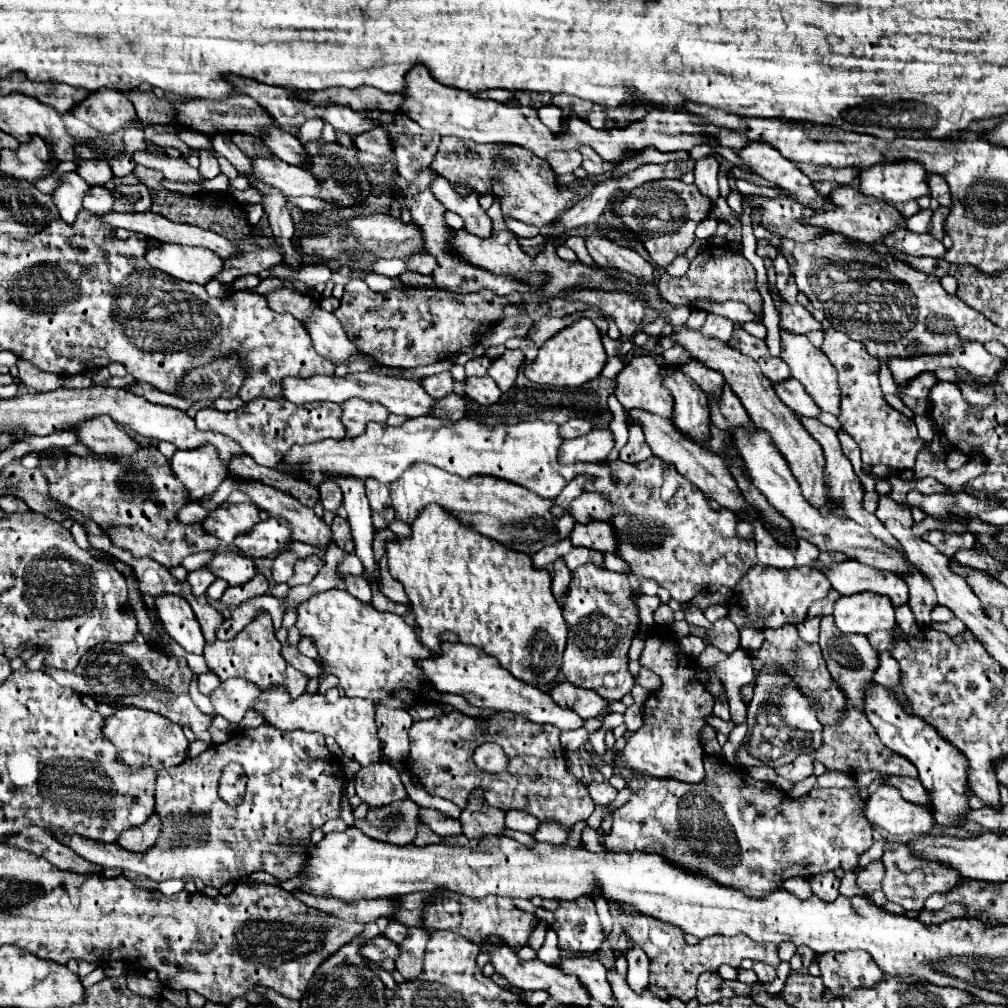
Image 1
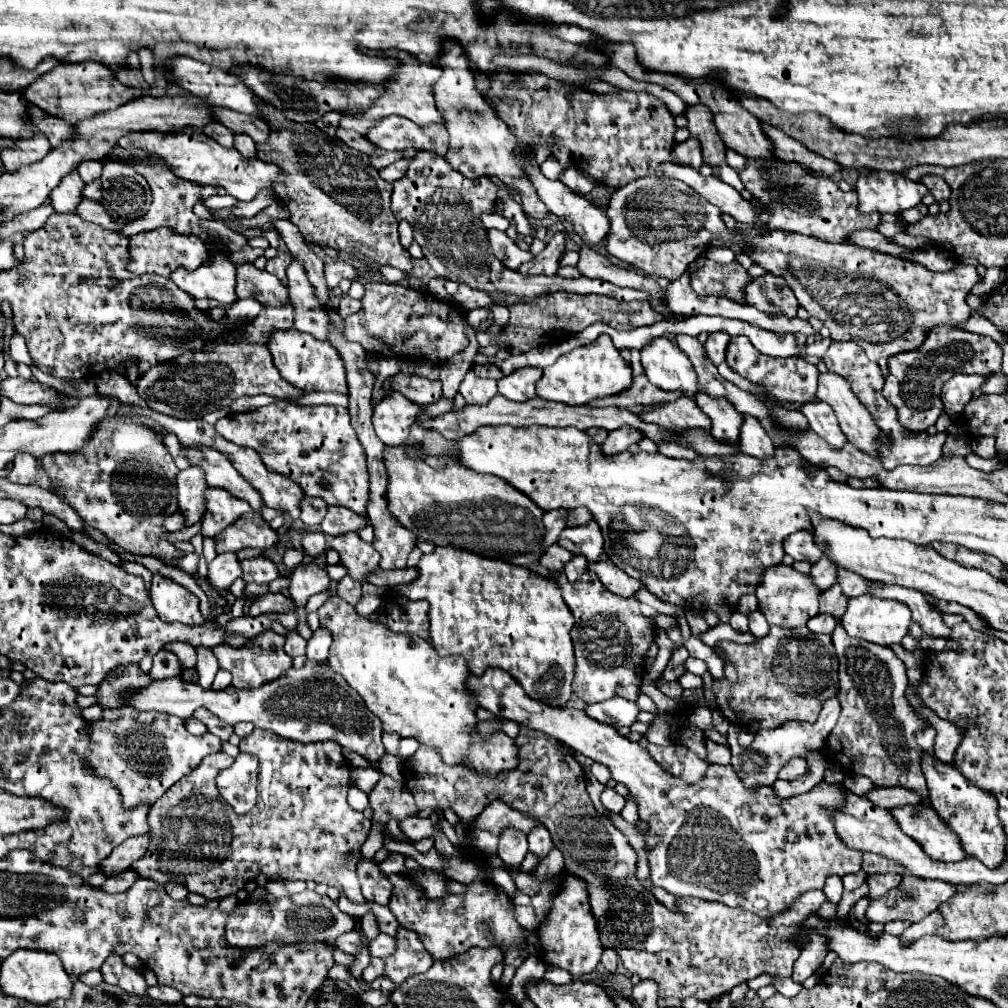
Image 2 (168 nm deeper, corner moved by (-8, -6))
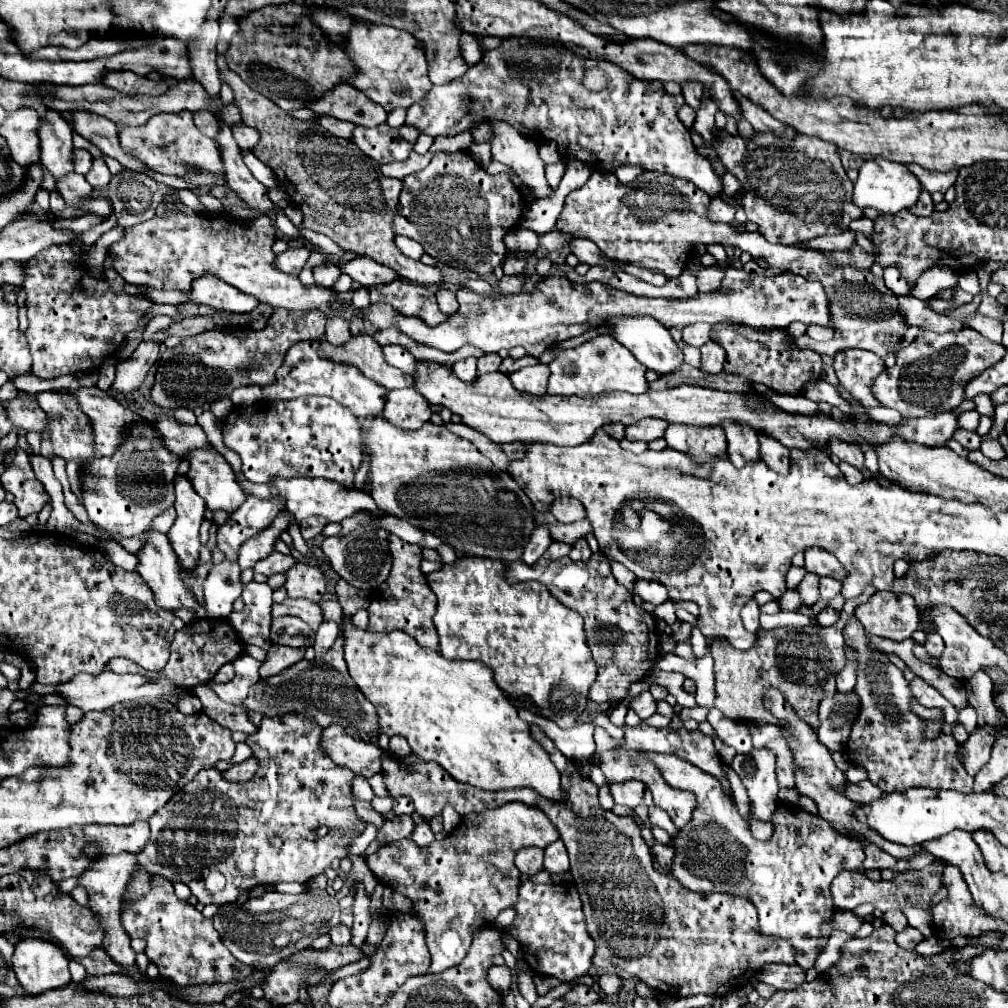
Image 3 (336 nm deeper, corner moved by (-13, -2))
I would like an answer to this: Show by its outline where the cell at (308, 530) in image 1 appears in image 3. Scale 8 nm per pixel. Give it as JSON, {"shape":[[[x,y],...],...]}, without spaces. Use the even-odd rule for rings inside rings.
{"shape":[[[160,415],[156,419],[156,427],[164,439],[164,445],[178,455],[178,459],[188,457],[188,453],[196,449],[210,449],[206,433],[200,425],[182,425],[172,415]]]}

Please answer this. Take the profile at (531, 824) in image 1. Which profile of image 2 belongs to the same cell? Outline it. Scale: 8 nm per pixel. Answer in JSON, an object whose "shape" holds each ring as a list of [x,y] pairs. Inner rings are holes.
{"shape":[[[535,827],[529,833],[529,851],[541,861],[549,855],[551,849],[553,849],[553,841],[549,837],[549,831],[545,827]]]}

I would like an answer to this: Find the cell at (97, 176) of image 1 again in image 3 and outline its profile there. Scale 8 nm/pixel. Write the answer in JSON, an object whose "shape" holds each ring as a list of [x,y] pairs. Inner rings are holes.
{"shape":[[[76,149],[74,153],[74,171],[80,175],[86,175],[92,167],[92,155],[86,149]]]}

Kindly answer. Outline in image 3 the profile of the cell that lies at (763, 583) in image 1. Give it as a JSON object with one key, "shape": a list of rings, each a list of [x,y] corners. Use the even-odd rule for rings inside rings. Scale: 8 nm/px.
{"shape":[[[786,589],[786,593],[778,599],[778,605],[780,605],[780,611],[798,611],[804,607],[796,589]]]}

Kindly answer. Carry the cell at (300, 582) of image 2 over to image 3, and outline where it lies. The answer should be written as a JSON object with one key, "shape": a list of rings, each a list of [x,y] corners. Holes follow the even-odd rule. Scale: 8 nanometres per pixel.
{"shape":[[[298,561],[288,573],[286,573],[286,591],[288,597],[302,597],[312,603],[318,603],[322,595],[326,593],[326,577],[320,571],[320,567],[312,563]]]}

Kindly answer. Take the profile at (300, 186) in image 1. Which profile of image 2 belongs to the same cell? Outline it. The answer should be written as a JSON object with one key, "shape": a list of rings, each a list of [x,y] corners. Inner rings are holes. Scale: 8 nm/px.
{"shape":[[[189,129],[189,131],[181,131],[181,133],[155,133],[155,131],[131,133],[131,135],[125,135],[119,139],[119,147],[127,149],[127,151],[135,151],[135,149],[151,151],[177,177],[181,177],[185,181],[193,181],[197,185],[221,187],[227,191],[227,195],[231,195],[239,201],[255,199],[255,195],[261,189],[271,187],[281,173],[277,169],[277,165],[269,165],[259,159],[241,157],[241,153],[237,153],[237,149],[225,149],[225,147],[217,145],[217,141],[209,139],[201,129]]]}

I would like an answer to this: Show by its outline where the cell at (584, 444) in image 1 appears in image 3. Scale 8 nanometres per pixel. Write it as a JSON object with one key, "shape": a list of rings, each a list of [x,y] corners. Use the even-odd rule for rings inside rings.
{"shape":[[[646,419],[646,421],[638,421],[634,425],[628,425],[624,429],[624,439],[628,441],[654,441],[658,437],[664,437],[664,431],[666,431],[666,425],[668,421],[662,421],[662,419]]]}

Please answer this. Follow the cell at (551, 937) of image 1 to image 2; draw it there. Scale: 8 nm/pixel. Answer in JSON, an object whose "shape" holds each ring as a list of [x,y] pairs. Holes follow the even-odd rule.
{"shape":[[[547,969],[543,979],[549,983],[555,983],[555,985],[567,985],[569,981],[573,981],[573,977],[563,969]]]}

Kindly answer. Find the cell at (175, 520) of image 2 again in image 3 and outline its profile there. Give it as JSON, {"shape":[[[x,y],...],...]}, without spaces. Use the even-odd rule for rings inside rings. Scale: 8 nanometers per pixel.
{"shape":[[[170,507],[170,509],[166,509],[162,515],[158,515],[158,517],[152,521],[152,529],[160,531],[160,533],[168,533],[170,527],[172,527],[172,523],[174,523],[174,519],[176,519],[176,509]]]}

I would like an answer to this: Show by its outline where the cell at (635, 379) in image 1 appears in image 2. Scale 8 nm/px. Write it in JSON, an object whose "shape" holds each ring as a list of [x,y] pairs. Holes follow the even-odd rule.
{"shape":[[[681,397],[673,403],[659,403],[659,407],[645,411],[639,417],[645,423],[655,423],[671,433],[683,433],[691,429],[705,429],[705,433],[711,433],[709,417],[705,417],[705,413],[697,409],[695,401],[689,397]]]}

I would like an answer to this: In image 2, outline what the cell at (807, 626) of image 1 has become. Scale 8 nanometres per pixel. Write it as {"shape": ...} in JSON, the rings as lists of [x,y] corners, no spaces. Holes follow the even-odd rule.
{"shape":[[[819,613],[817,617],[813,617],[807,627],[813,631],[813,633],[825,633],[825,635],[831,635],[833,629],[837,625],[837,619],[833,619],[833,615],[829,613]]]}

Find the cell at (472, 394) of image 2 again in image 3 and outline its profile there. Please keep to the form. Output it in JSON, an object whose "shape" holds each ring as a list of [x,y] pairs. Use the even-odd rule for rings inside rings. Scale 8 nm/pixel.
{"shape":[[[468,357],[468,359],[462,359],[458,363],[454,363],[452,371],[456,373],[458,379],[462,379],[464,383],[474,383],[478,373],[476,373],[476,357]]]}

